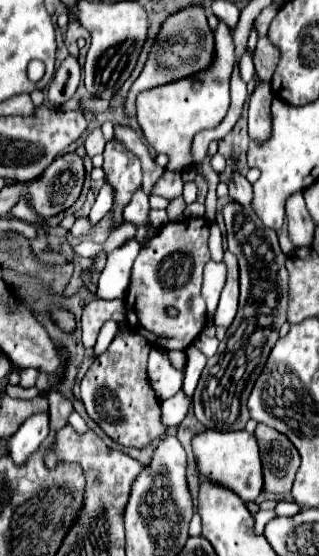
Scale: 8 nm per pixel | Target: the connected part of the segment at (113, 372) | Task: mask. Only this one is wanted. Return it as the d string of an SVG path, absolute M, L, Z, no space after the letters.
M121 331L109 349L95 359L81 381L81 399L85 397L87 415L105 431L107 437L125 447L145 447L165 433L159 419L161 407L147 379L149 341L135 331Z

